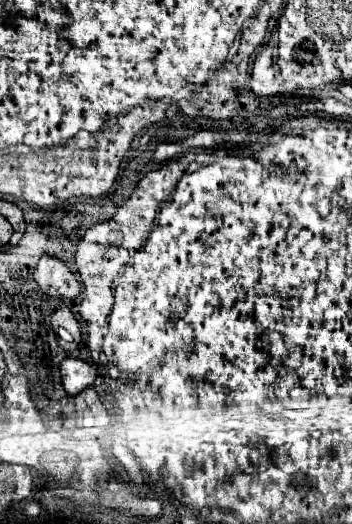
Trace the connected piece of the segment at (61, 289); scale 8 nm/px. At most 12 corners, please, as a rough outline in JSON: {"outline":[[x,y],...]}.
{"outline":[[42,256],[34,280],[48,296],[76,298],[80,284],[66,264]]}

